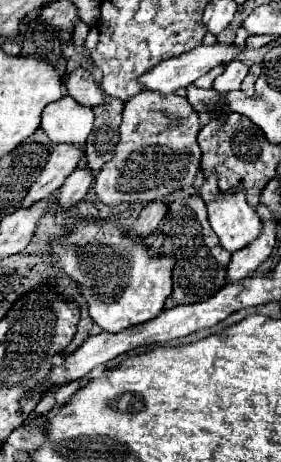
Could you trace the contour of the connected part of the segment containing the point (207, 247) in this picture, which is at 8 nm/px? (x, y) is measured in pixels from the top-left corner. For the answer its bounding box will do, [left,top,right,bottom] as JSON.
[161,190,231,308]

